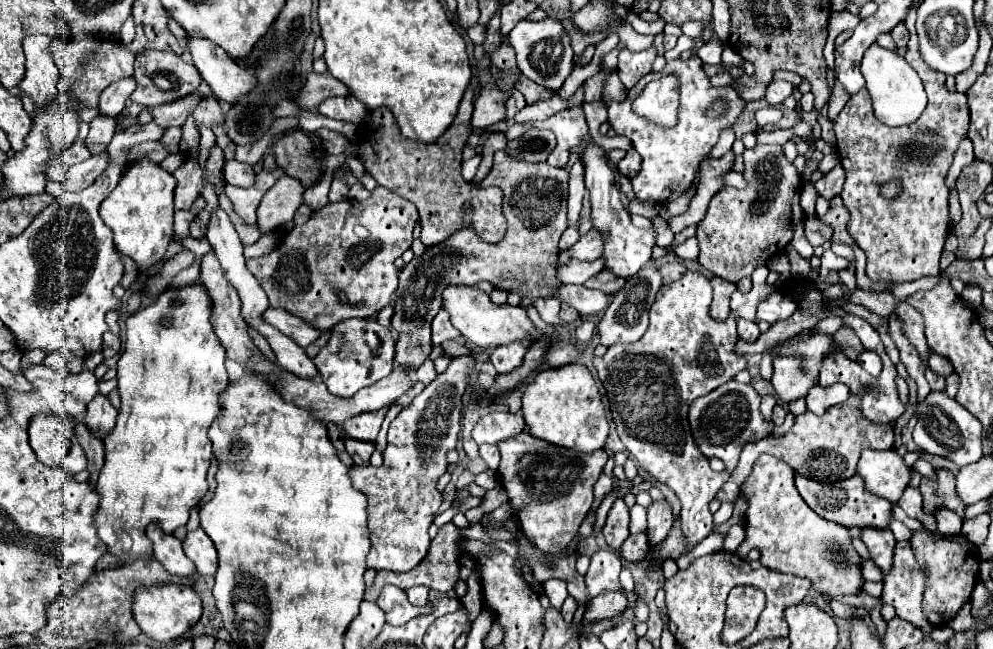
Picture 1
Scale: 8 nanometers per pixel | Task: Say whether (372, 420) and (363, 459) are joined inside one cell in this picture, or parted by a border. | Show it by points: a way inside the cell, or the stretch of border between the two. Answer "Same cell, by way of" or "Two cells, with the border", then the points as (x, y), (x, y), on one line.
Two cells, with the border (342, 432), (345, 432), (346, 436), (352, 437), (356, 440), (375, 442)

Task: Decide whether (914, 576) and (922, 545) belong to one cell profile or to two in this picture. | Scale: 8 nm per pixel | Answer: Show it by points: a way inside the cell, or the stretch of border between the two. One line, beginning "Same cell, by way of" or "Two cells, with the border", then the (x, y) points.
Two cells, with the border (910, 541), (917, 563), (927, 574), (927, 582), (923, 591), (922, 612), (934, 628)

